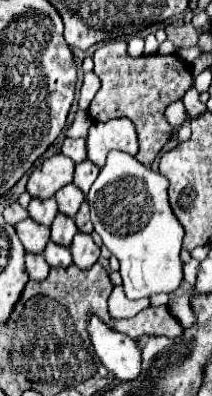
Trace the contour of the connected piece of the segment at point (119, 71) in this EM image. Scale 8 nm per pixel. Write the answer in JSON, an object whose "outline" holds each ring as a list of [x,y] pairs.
{"outline":[[[109,42],[95,50],[93,72],[101,80],[101,90],[93,98],[89,114],[95,122],[107,122],[117,116],[129,118],[137,128],[139,151],[135,158],[141,164],[149,166],[173,132],[173,126],[165,120],[163,112],[171,102],[181,98],[191,88],[193,76],[189,64],[179,60],[177,56],[153,54],[131,58],[125,48],[125,42]]]}

